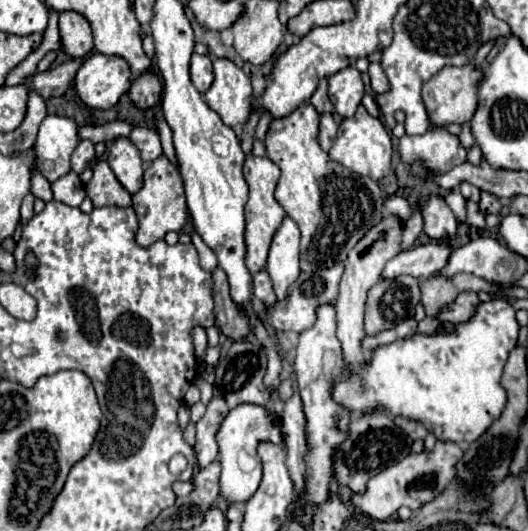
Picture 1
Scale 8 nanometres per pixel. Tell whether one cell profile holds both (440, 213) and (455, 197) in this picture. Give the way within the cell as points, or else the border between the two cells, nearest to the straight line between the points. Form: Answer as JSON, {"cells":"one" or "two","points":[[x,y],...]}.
{"cells":"two","points":[[445,199],[446,204],[450,207],[450,210],[452,210],[454,216],[456,217],[456,220],[459,223]]}

